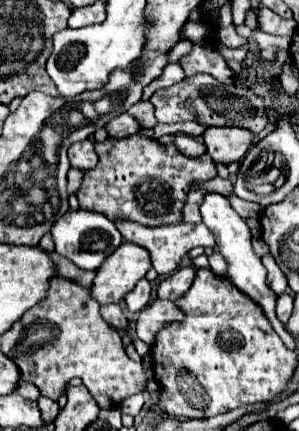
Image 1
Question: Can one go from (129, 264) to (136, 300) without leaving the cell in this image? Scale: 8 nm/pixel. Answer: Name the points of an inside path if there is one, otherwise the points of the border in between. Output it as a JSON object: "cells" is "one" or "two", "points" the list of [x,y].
{"cells":"two","points":[[124,300],[124,297],[138,284],[138,281],[140,281],[140,279],[145,278]]}

